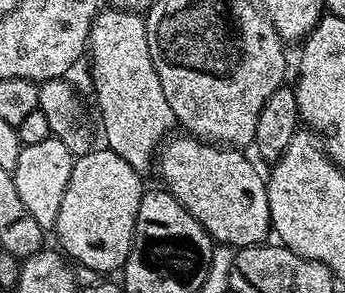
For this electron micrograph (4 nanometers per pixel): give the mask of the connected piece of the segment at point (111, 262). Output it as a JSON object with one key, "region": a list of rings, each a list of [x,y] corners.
{"region":[[[93,148],[75,157],[53,233],[58,234],[57,245],[67,259],[106,276],[109,270],[118,272],[125,267],[130,249],[134,246],[134,229],[144,193],[144,178],[134,171],[132,164],[124,164],[116,152],[109,148],[101,149]]]}

